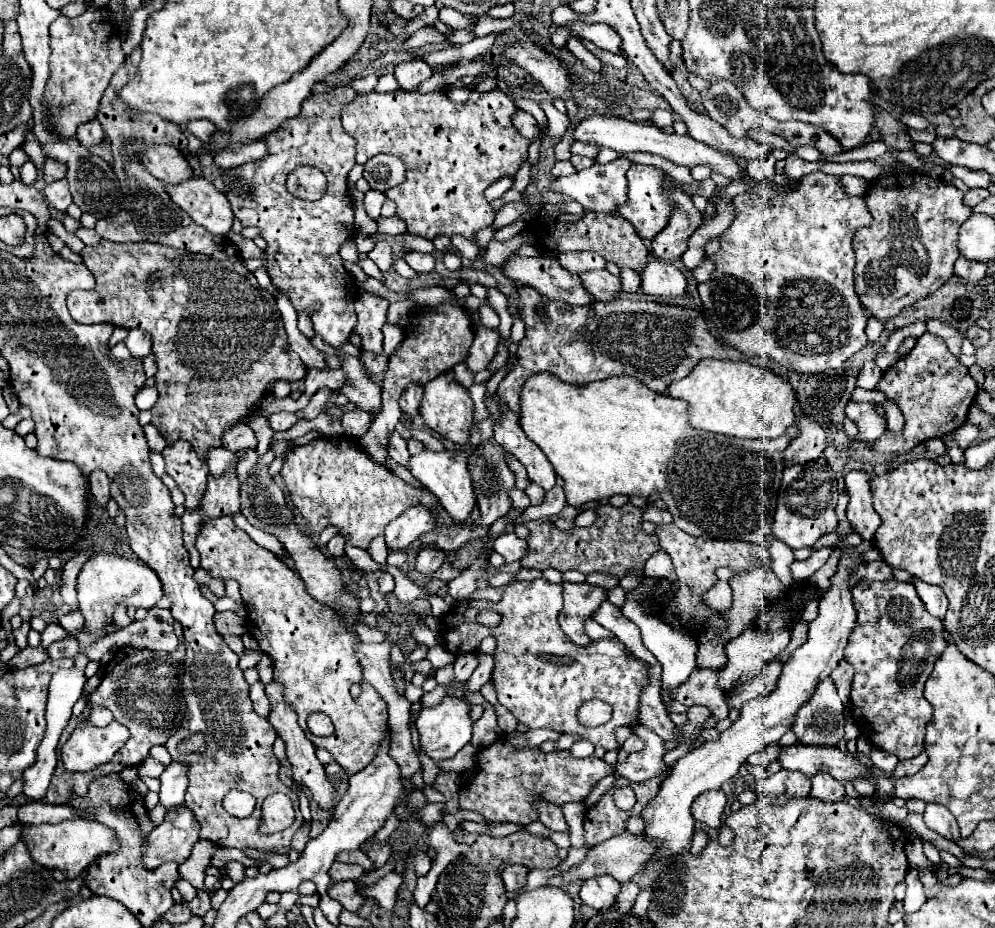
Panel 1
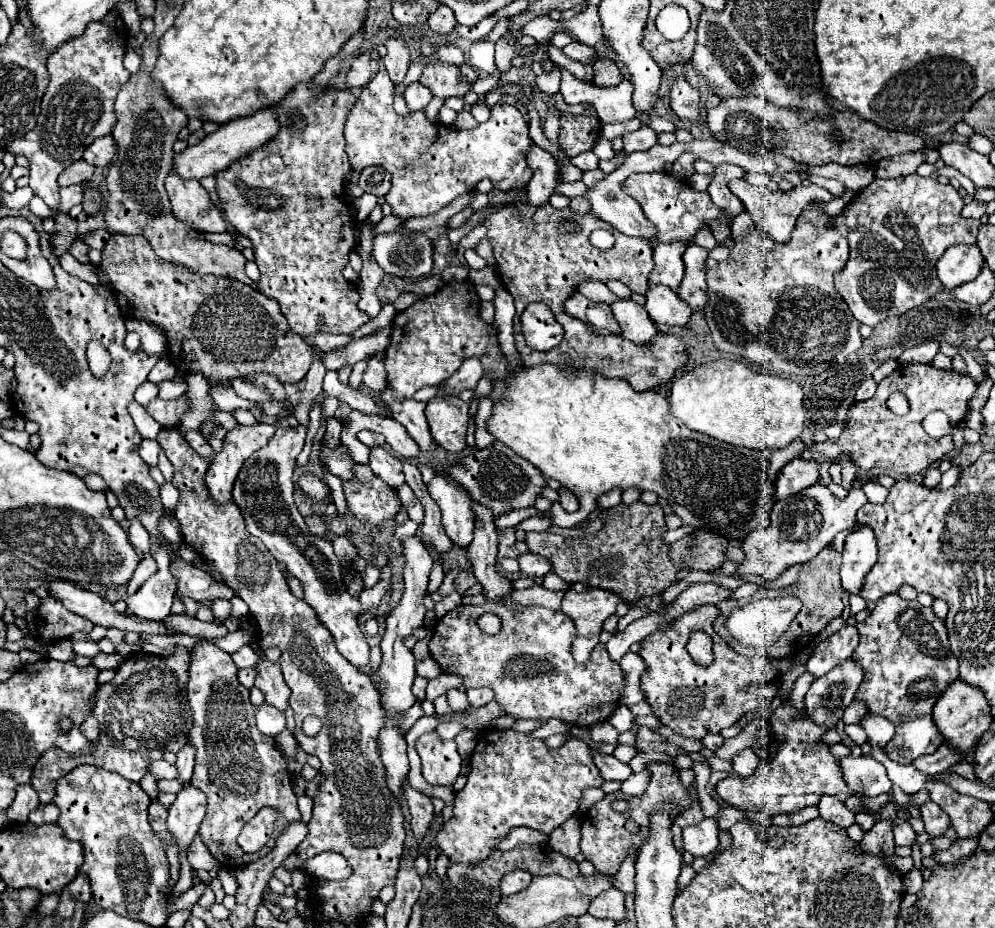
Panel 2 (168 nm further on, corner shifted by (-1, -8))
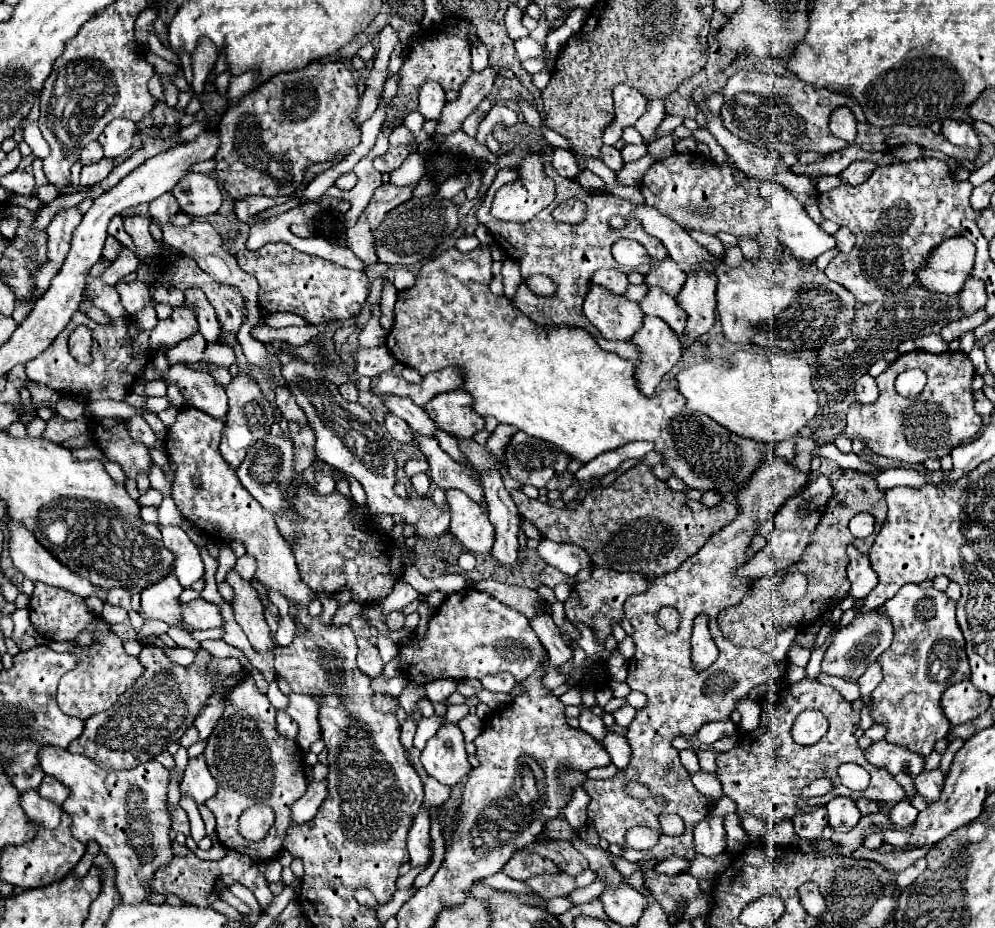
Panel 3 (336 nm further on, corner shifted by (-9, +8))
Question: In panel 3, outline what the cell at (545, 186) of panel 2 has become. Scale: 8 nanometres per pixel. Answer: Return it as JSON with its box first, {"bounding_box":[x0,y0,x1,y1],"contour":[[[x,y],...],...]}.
{"bounding_box":[551,148,579,178],"contour":[[[553,148],[551,150],[551,164],[555,168],[555,172],[563,178],[577,178],[579,174],[579,166],[575,162],[575,156],[569,150],[563,148]]]}

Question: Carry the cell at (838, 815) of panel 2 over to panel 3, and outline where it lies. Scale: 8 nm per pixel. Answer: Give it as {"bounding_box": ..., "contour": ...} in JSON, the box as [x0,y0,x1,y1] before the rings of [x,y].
{"bounding_box":[829,796,861,832],"contour":[[[835,796],[829,804],[829,826],[837,832],[849,832],[861,818],[861,812],[855,804],[855,800],[849,800],[849,796]]]}

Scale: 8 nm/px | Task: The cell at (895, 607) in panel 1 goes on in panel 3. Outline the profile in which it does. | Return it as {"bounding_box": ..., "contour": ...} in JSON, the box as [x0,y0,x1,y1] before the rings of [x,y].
{"bounding_box":[871,584,969,756],"contour":[[[905,584],[879,610],[889,616],[895,636],[891,646],[877,658],[883,670],[883,682],[871,694],[875,702],[871,716],[887,728],[885,740],[929,756],[935,742],[945,738],[951,728],[939,704],[941,694],[951,684],[969,678],[965,640],[955,620],[955,602],[935,588]]]}

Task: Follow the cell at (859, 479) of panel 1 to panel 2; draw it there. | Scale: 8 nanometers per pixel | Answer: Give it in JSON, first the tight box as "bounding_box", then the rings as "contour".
{"bounding_box":[841,526,877,594],"contour":[[[863,526],[845,540],[841,562],[841,584],[845,592],[859,594],[867,572],[877,562],[877,542],[871,528]]]}

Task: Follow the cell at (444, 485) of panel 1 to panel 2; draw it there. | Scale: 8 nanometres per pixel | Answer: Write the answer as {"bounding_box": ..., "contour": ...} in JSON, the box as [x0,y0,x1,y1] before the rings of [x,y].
{"bounding_box":[427,474,473,548],"contour":[[[437,474],[427,486],[431,498],[441,508],[441,524],[451,538],[451,542],[459,548],[467,548],[473,540],[473,512],[469,508],[469,496],[461,492],[461,488],[443,474]]]}

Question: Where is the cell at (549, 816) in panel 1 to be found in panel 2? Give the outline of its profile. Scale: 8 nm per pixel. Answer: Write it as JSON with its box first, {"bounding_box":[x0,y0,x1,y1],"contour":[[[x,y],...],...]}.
{"bounding_box":[549,818,581,858],"contour":[[[569,818],[563,826],[555,828],[549,836],[549,846],[557,852],[561,852],[567,858],[575,858],[579,854],[579,840],[581,840],[581,826],[579,818]]]}

